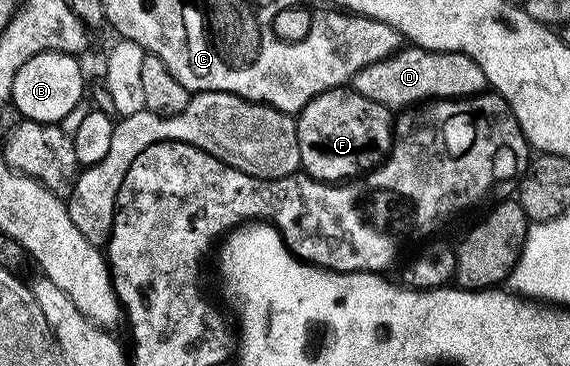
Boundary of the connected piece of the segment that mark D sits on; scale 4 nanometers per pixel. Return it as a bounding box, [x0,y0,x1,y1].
[350,45,488,109]

